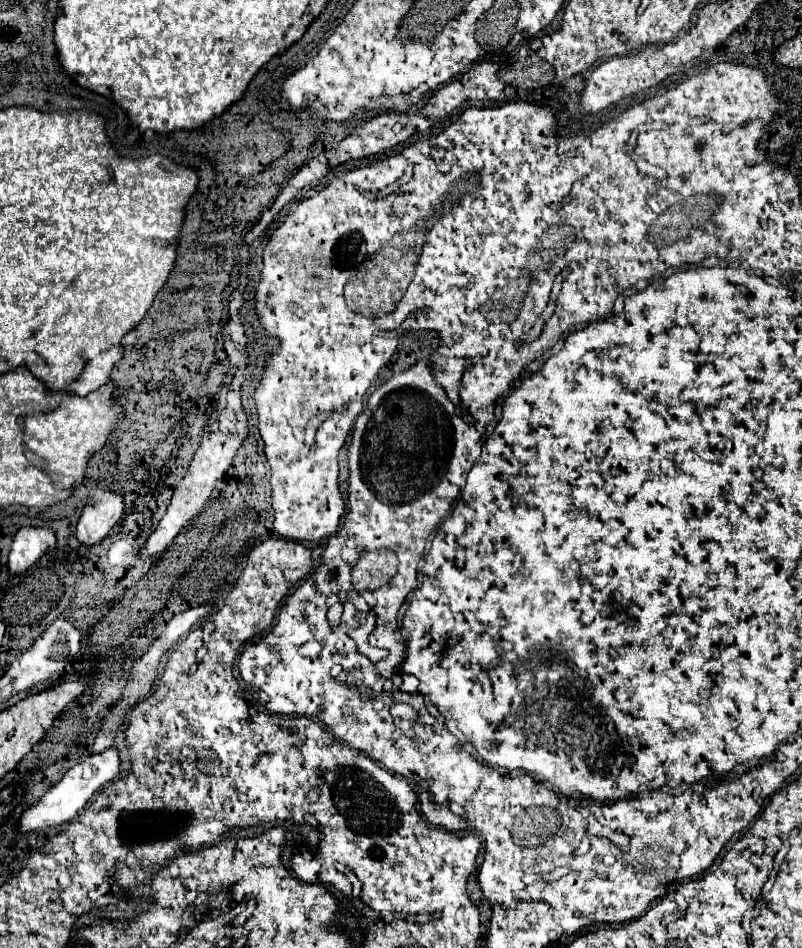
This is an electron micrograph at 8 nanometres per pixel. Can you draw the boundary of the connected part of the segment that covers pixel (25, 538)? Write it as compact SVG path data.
M21 529L11 545L9 553L9 575L25 573L35 561L55 547L55 533L51 529Z

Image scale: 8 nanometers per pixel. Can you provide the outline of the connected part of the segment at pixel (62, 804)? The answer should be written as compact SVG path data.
M109 747L103 753L91 755L91 757L87 757L87 761L71 767L59 783L55 783L35 805L29 805L21 813L21 817L17 819L15 831L17 833L35 833L35 831L43 831L43 829L49 829L49 827L59 827L59 825L71 821L85 807L85 803L97 791L101 791L105 787L105 783L111 783L119 777L119 771L121 771L119 765L121 765L119 751L115 747Z

